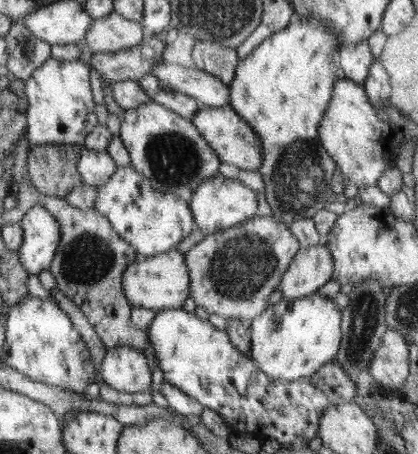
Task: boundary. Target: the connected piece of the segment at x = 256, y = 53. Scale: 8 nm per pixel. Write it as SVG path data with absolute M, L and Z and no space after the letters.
M292 17L289 24L282 29L282 31L267 37L248 57L239 60L235 69L234 79L231 81L230 88L230 107L240 116L245 119L253 128L254 133L258 135L260 143L262 143L263 162L258 172L261 173L262 179L266 184L265 195L272 211L277 219L283 223L289 229L289 223L295 217L312 218L320 211L324 209L324 197L330 194L330 183L335 181L346 181L338 174L338 169L334 159L330 157L330 154L322 147L322 141L320 141L319 123L321 122L323 113L328 107L331 100L333 85L336 82L336 65L334 64L334 57L339 51L339 37L324 23L319 22L316 18L296 18Z

